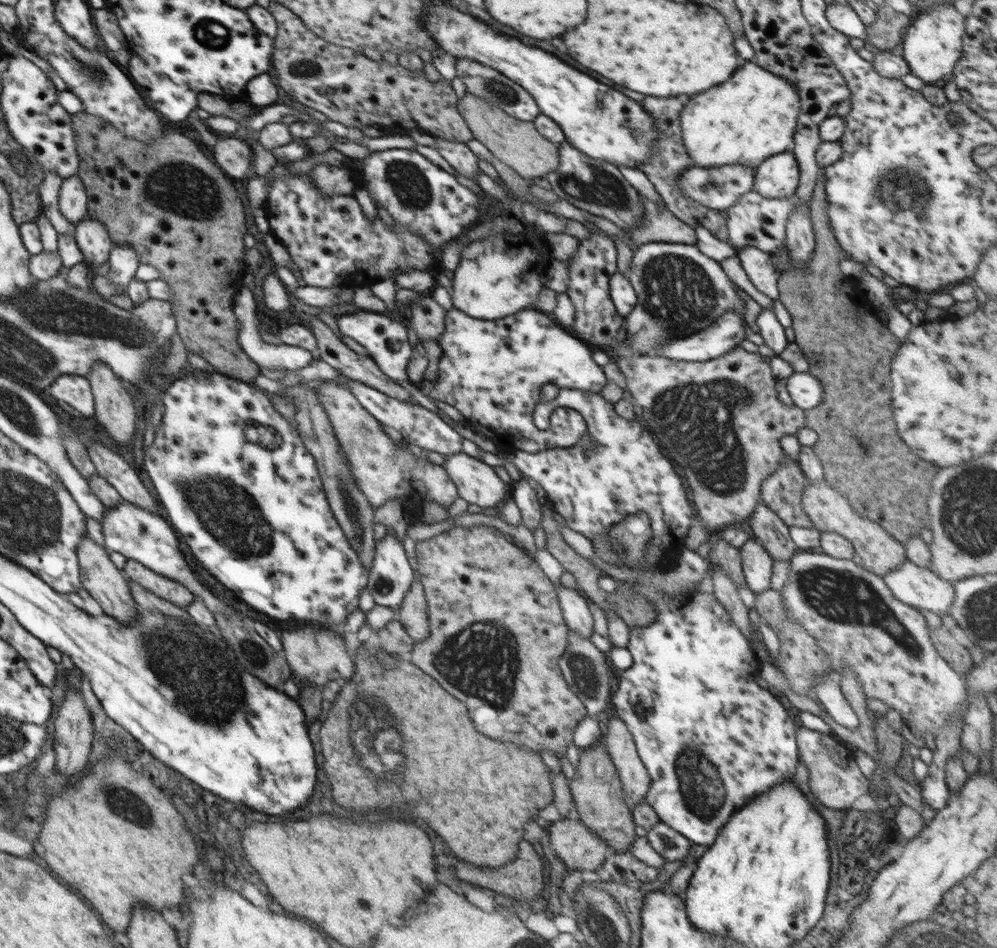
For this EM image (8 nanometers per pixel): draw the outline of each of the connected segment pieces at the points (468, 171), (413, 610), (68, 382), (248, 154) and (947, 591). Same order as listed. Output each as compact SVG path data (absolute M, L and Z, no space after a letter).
M437 137L435 149L460 175L476 181L475 178L481 172L479 158L470 150L466 143Z
M413 580L408 594L396 612L396 620L399 620L406 632L416 643L426 640L429 635L429 606L421 581Z
M60 375L51 385L50 394L58 402L66 403L82 416L94 416L94 398L87 377Z
M226 136L219 139L213 151L214 160L231 179L245 181L250 162L254 160L253 151L245 141Z
M905 560L900 566L882 576L892 594L908 606L919 610L930 610L938 616L948 616L955 599L954 583L941 579L930 568L920 567L910 560Z

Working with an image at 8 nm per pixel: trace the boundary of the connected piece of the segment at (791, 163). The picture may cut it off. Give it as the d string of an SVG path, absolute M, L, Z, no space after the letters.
M791 151L765 158L754 168L753 191L765 198L792 197L799 185L799 164Z

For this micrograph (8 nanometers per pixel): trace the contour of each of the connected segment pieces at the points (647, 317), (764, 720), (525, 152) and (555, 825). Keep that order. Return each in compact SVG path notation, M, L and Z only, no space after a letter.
M649 242L634 251L627 277L637 301L624 320L625 341L612 346L614 356L652 356L663 346L664 339L698 333L726 311L738 311L744 315L744 301L724 273L719 258L706 256L698 244Z
M642 580L632 582L630 585L635 588L631 592L632 595L638 594L644 597L645 600L648 599L657 608L657 619L646 627L630 628L631 633L627 649L633 656L633 664L617 674L620 682L618 682L618 690L614 692L611 704L614 705L618 716L624 721L626 728L632 734L637 753L650 775L651 785L646 796L647 803L654 809L661 822L685 836L692 843L710 846L714 844L714 840L718 836L718 830L728 822L728 818L738 808L742 808L753 796L770 792L771 788L774 788L783 780L787 780L787 778L793 778L796 774L799 750L795 736L798 723L770 691L756 684L762 663L756 653L750 649L749 640L730 620L726 609L712 593L700 592L698 585L683 588L683 591L679 594L662 594L653 584Z
M469 92L459 99L457 107L475 139L486 146L497 159L510 165L522 178L531 181L536 177L544 177L559 167L559 145L544 138L532 122L520 122L501 108L490 105Z
M562 817L560 821L547 823L546 826L551 846L557 856L561 857L568 870L596 872L598 866L602 866L610 849L605 841L596 832L592 832L581 820Z

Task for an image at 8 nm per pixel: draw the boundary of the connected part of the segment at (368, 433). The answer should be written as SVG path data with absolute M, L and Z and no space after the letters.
M322 380L314 383L318 388L320 405L324 407L334 434L350 463L352 478L375 509L411 489L420 492L422 501L432 500L447 507L459 497L457 486L442 465L422 462L410 450L400 450L401 446L391 432L362 407L343 383Z

